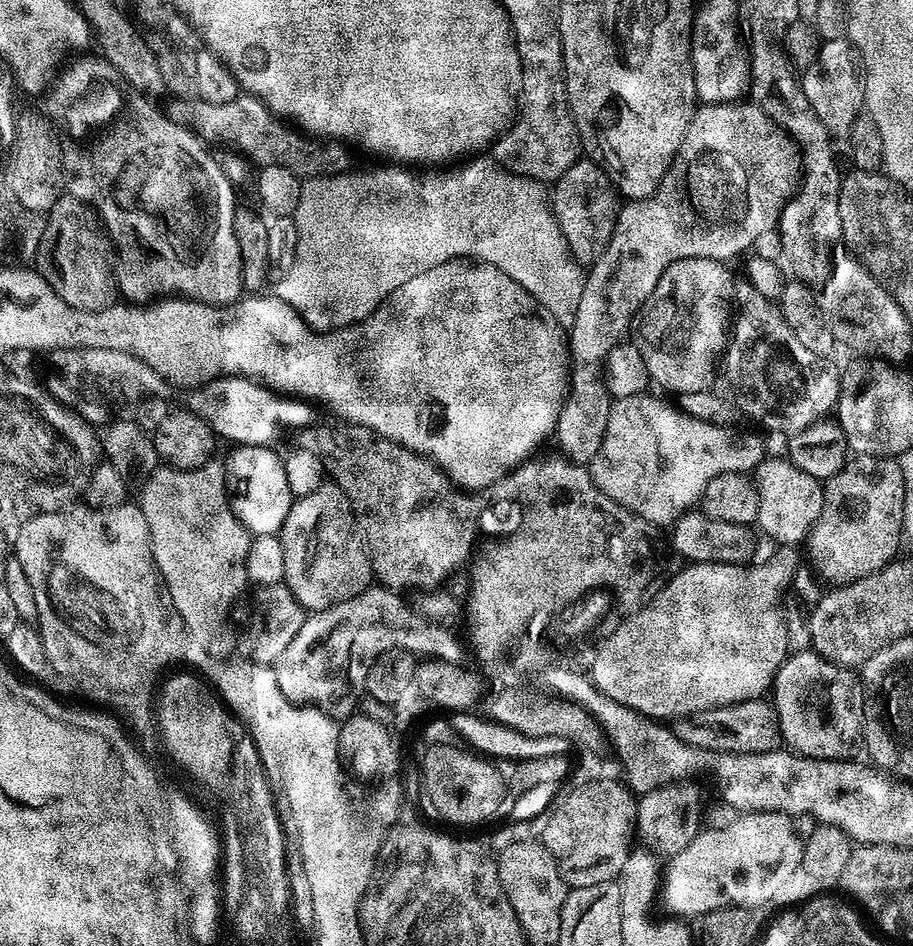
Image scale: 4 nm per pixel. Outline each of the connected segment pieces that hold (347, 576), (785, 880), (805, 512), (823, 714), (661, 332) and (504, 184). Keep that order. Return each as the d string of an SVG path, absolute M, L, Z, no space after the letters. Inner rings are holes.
M325 482L314 494L297 497L278 535L285 551L286 574L283 581L305 611L323 612L362 593L373 583L374 573L367 540L357 522L352 502L339 484Z
M746 812L737 815L730 826L722 826L722 830L705 827L686 850L671 857L667 863L662 874L662 904L664 900L673 917L703 918L720 908L757 910L770 903L795 878L796 871L801 871L804 862L805 841L792 824L795 824L793 817L785 812Z
M765 458L754 469L754 483L760 492L759 531L777 540L780 546L803 545L824 512L825 485L798 470L798 466L794 466L787 458Z
M815 650L808 652L793 651L785 660L784 665L778 670L774 693L774 707L780 719L780 734L783 743L791 751L809 756L815 760L850 760L853 759L852 751L856 743L861 743L866 732L864 722L864 702L866 693L858 679L857 673L850 668L842 668L840 665L830 662Z
M684 258L674 262L660 279L658 295L647 305L639 321L638 340L642 345L642 358L646 358L648 379L653 385L661 384L674 394L706 391L715 385L718 365L730 343L730 325L734 320L734 288L732 292L732 272L728 268L731 267L722 260Z
M472 158L467 162L461 163L459 166L461 168L456 168L453 172L444 172L448 170L432 170L429 176L415 176L412 172L355 172L351 171L349 174L341 174L339 176L321 176L319 178L313 179L312 184L303 189L302 195L300 197L300 202L298 205L298 224L302 229L302 251L299 253L298 259L296 260L296 265L294 270L289 272L280 281L281 284L274 288L275 295L279 296L280 299L285 300L290 306L294 306L294 310L298 315L301 316L311 328L316 329L318 332L334 332L337 328L351 328L352 325L363 322L368 316L371 316L381 304L384 303L388 297L393 296L396 291L402 286L406 286L406 282L410 282L410 278L418 278L418 274L426 274L426 270L434 270L434 266L442 266L442 262L450 262L451 260L462 260L465 258L471 258L473 260L485 260L490 262L494 266L498 266L498 270L502 270L502 274L510 274L510 278L514 278L514 282L518 282L518 286L522 286L522 290L526 290L529 294L538 301L543 308L550 310L550 314L556 319L559 324L570 326L574 322L574 318L578 314L579 303L582 302L582 292L584 290L584 281L586 279L585 269L582 267L579 260L572 255L572 250L568 242L567 236L564 234L564 229L558 219L557 213L554 211L553 201L550 199L550 192L548 192L543 183L538 180L527 180L525 176L516 176L513 172L506 172L503 168L497 166L491 159L480 160L484 158Z

